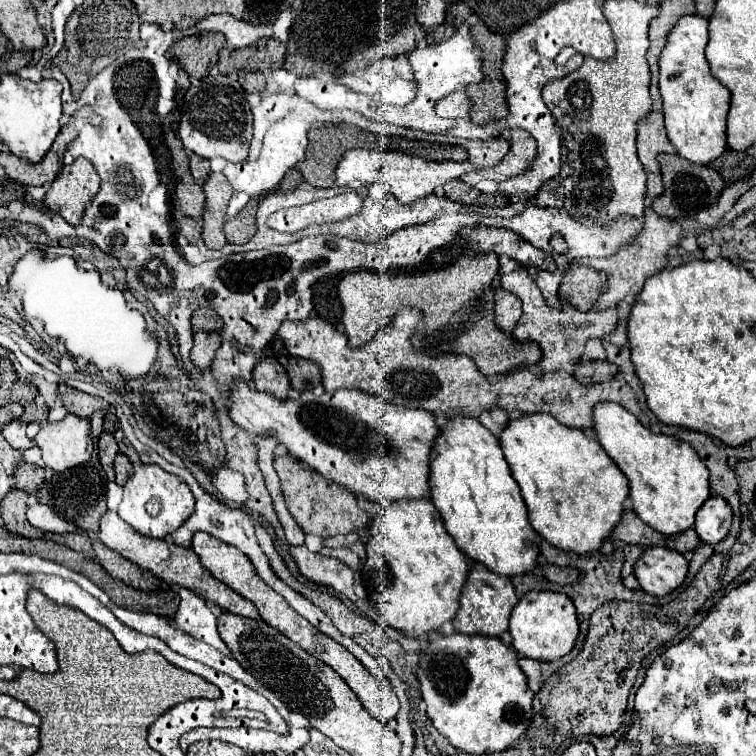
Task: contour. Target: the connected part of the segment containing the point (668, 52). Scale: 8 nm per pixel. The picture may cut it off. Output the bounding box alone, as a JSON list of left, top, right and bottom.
[658,14,730,164]

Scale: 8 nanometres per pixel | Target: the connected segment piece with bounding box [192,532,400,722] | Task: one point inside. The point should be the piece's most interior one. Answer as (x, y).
(224, 562)

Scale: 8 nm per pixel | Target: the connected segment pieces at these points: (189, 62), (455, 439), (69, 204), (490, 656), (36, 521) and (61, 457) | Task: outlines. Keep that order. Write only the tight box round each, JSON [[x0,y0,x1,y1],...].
[[172,32,224,78],[428,414,536,576],[44,158,100,226],[418,634,534,754],[28,504,77,534],[34,414,94,472]]

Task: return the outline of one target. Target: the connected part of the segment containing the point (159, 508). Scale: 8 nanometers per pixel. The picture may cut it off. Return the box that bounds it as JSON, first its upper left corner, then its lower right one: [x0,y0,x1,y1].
[118,464,194,538]

